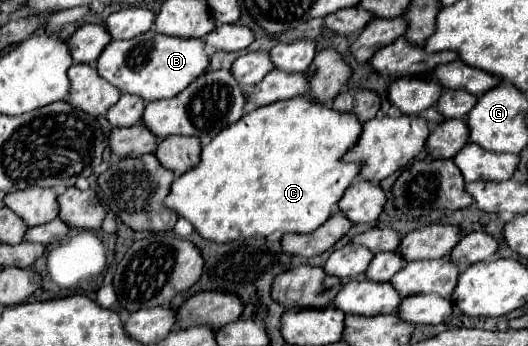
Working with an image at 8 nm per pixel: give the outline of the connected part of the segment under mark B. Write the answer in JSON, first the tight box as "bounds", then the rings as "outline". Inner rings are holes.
{"bounds":[96,29,208,101],"outline":[[[154,29],[128,41],[110,43],[98,57],[96,69],[102,79],[128,95],[140,95],[144,101],[170,99],[186,89],[208,67],[208,53],[202,39],[178,39],[158,35]]]}

